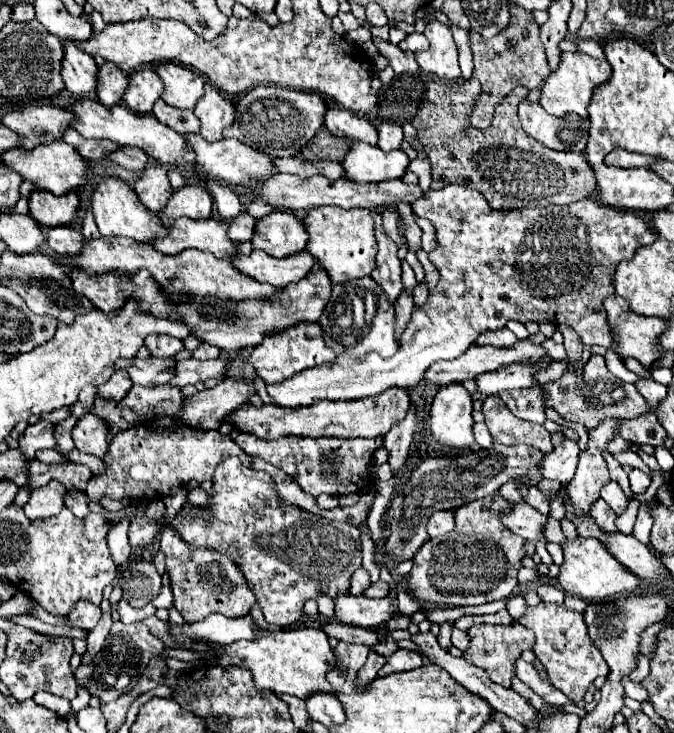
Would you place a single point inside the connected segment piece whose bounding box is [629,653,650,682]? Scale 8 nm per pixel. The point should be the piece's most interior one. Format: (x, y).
(642, 670)

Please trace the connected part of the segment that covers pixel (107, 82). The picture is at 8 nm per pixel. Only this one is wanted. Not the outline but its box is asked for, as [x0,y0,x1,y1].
[96,61,128,107]

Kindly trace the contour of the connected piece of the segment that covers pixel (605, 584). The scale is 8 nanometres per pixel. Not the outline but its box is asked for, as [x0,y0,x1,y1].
[558,537,642,601]

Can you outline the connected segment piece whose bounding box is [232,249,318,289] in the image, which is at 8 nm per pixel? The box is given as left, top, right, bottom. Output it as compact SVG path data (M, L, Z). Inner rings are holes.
M306 249L284 259L270 257L264 251L252 251L248 257L238 257L232 263L238 267L238 271L244 271L244 275L252 275L254 279L272 283L282 289L288 283L304 279L310 269L318 265L318 259L312 257Z

